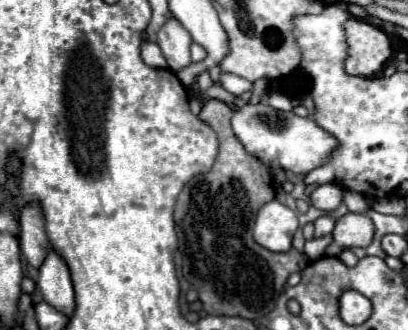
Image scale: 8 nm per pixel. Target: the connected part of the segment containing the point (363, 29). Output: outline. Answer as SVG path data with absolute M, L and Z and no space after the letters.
M348 19L344 23L344 33L348 45L344 71L368 79L380 77L386 61L392 57L388 35L362 19Z

